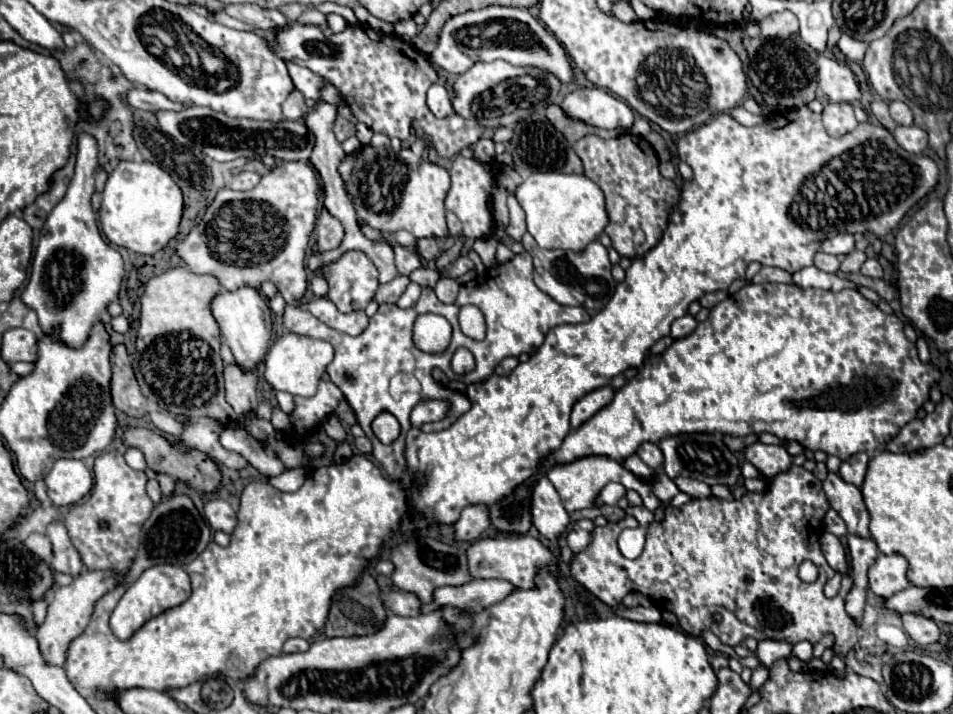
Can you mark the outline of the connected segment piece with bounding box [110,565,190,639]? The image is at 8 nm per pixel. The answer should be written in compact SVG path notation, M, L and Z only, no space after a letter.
M156 565L144 571L136 581L132 581L118 601L112 617L110 617L110 629L118 639L130 639L148 619L178 607L190 597L190 577L188 573L178 565Z

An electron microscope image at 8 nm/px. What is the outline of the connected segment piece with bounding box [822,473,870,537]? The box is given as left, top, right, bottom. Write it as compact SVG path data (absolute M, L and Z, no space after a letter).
M828 473L822 487L830 507L846 521L848 533L870 537L870 531L868 531L870 515L866 511L860 489L852 483L844 483L844 479L840 479L838 473Z

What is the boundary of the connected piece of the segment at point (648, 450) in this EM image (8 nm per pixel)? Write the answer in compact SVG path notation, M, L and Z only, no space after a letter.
M642 443L642 445L638 447L636 455L638 455L638 457L640 457L648 467L652 467L652 469L660 467L662 461L664 461L662 451L660 451L660 447L658 447L656 443Z

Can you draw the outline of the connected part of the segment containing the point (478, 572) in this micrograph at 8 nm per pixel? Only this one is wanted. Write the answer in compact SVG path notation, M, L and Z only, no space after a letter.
M530 535L506 537L506 539L488 537L488 539L474 541L466 549L466 557L468 557L468 571L474 579L504 579L520 589L534 587L534 575L542 567L548 567L554 573L558 573L556 565L554 565L554 555L538 539L534 539Z

